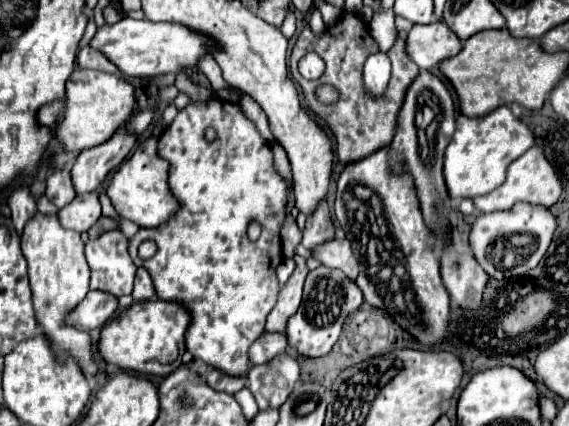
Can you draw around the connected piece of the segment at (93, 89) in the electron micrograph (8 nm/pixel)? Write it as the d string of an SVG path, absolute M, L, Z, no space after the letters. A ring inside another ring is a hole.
M74 70L66 82L66 98L60 102L50 102L38 110L38 124L48 126L50 130L60 122L54 138L64 146L64 150L84 150L100 144L116 132L120 124L132 116L136 108L134 88L120 80L120 76L108 76L96 70Z

